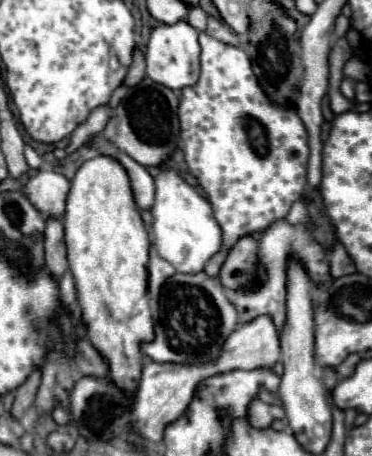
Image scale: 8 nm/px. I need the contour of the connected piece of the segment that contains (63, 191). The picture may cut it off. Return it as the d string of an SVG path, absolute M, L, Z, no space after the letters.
M41 168L30 176L21 190L40 214L62 218L70 190L70 182L64 175Z

